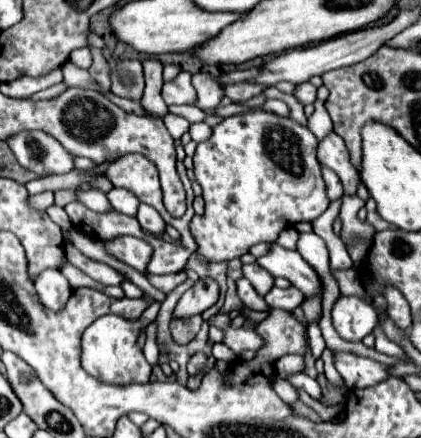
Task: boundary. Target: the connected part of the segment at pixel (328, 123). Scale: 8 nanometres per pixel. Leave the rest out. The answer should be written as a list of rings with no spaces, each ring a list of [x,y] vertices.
[[[316,101],[314,107],[316,107],[316,111],[314,111],[312,117],[308,117],[308,127],[312,129],[312,133],[318,139],[324,139],[332,131],[332,119],[330,119],[330,115],[328,115],[322,101]]]

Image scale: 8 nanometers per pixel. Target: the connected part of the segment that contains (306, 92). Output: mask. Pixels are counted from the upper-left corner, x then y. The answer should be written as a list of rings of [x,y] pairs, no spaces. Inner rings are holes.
[[[306,81],[306,83],[298,85],[292,95],[294,95],[302,105],[308,105],[308,103],[314,103],[314,101],[316,101],[316,87],[314,87],[310,81]]]

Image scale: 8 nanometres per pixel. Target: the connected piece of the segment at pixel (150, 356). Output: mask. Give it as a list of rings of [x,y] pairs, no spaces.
[[[151,323],[148,325],[148,328],[146,328],[146,342],[143,348],[143,353],[150,365],[157,364],[157,361],[159,359],[159,347],[157,343],[157,328],[154,323]]]

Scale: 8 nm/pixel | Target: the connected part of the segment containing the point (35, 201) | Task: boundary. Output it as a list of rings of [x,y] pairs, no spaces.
[[[44,191],[38,195],[30,197],[30,205],[34,205],[34,209],[48,209],[54,203],[54,193],[52,191]]]

